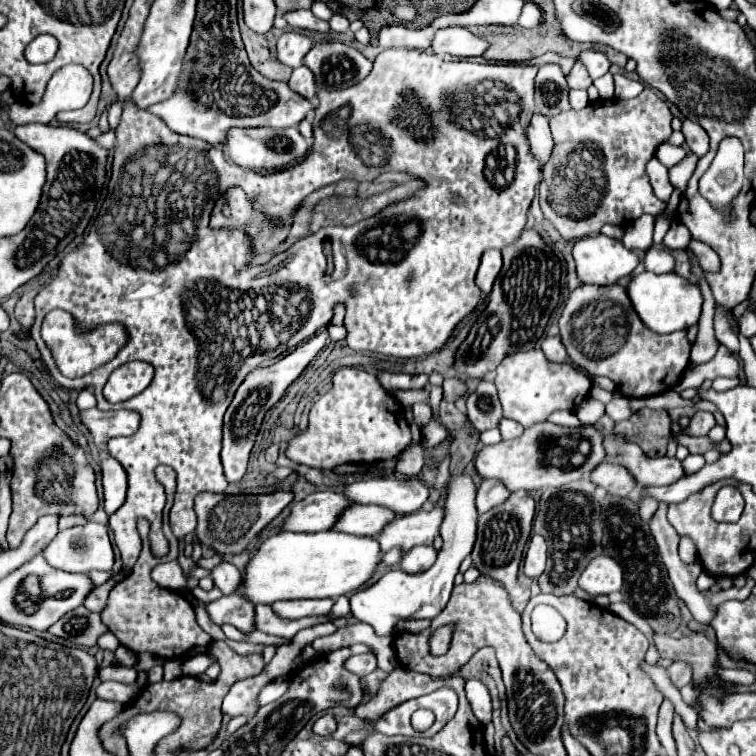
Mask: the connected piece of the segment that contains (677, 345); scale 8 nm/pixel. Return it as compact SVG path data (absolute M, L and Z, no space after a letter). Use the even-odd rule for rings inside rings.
M622 285L576 287L560 317L560 339L574 363L592 375L612 379L618 385L620 395L628 399L650 397L674 389L690 363L690 341L686 331L668 335L648 331Z

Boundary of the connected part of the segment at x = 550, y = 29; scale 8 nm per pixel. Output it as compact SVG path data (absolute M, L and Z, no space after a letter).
M556 11L550 15L546 15L546 21L536 27L536 29L524 29L524 27L518 27L518 25L512 25L512 27L498 27L498 25L486 25L486 27L468 27L472 33L484 37L490 41L490 49L484 53L486 59L492 59L492 61L528 61L528 59L534 59L534 57L540 57L548 51L554 51L562 57L572 57L572 59L578 59L580 51L588 51L588 49L596 49L596 45L592 43L576 43L576 41L570 41L562 31L560 31L560 23L556 19Z

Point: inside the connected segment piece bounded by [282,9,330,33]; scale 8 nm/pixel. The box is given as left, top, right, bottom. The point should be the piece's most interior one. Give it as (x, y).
(301, 18)

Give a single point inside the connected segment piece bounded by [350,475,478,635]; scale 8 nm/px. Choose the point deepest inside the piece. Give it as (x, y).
(397, 596)

